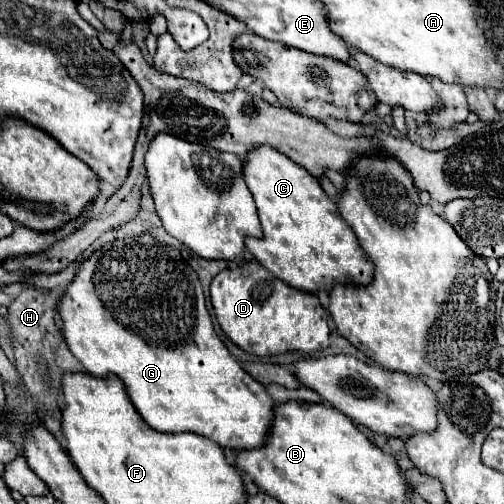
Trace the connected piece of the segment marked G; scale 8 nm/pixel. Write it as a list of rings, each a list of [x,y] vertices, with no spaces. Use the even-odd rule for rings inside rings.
[[[141,235],[115,241],[95,251],[95,255],[79,265],[73,283],[59,303],[59,315],[71,353],[91,375],[117,375],[149,427],[165,433],[191,431],[233,451],[259,449],[265,443],[275,401],[259,381],[241,369],[217,337],[197,273],[175,247],[163,245],[151,235]]]

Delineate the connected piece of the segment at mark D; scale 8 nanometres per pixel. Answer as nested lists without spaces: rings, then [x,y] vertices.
[[[257,261],[239,263],[233,269],[225,269],[211,281],[211,303],[215,317],[223,329],[223,333],[243,351],[265,357],[265,355],[279,355],[285,351],[301,351],[301,353],[315,353],[319,349],[329,347],[329,313],[321,307],[317,295],[293,289],[277,279],[271,271],[267,271]]]

